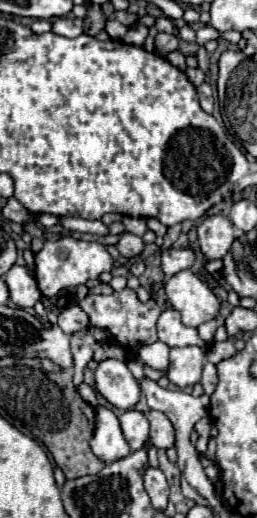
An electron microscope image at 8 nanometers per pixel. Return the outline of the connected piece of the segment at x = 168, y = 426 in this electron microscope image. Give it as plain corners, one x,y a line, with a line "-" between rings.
147,412
147,420
151,424
151,444
155,448
171,448
175,444
175,428
171,420
163,412

